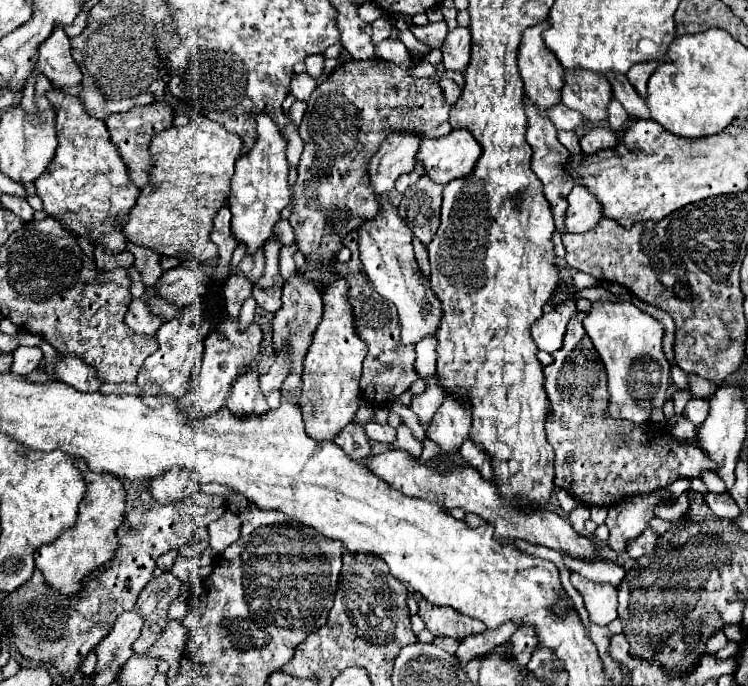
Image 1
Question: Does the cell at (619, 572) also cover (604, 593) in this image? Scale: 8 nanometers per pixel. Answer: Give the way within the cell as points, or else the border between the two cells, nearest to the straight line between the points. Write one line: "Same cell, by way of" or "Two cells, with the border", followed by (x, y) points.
Two cells, with the border (572, 572), (577, 572), (579, 573), (579, 575), (582, 575), (587, 579), (599, 583), (613, 584), (613, 587), (617, 588)

